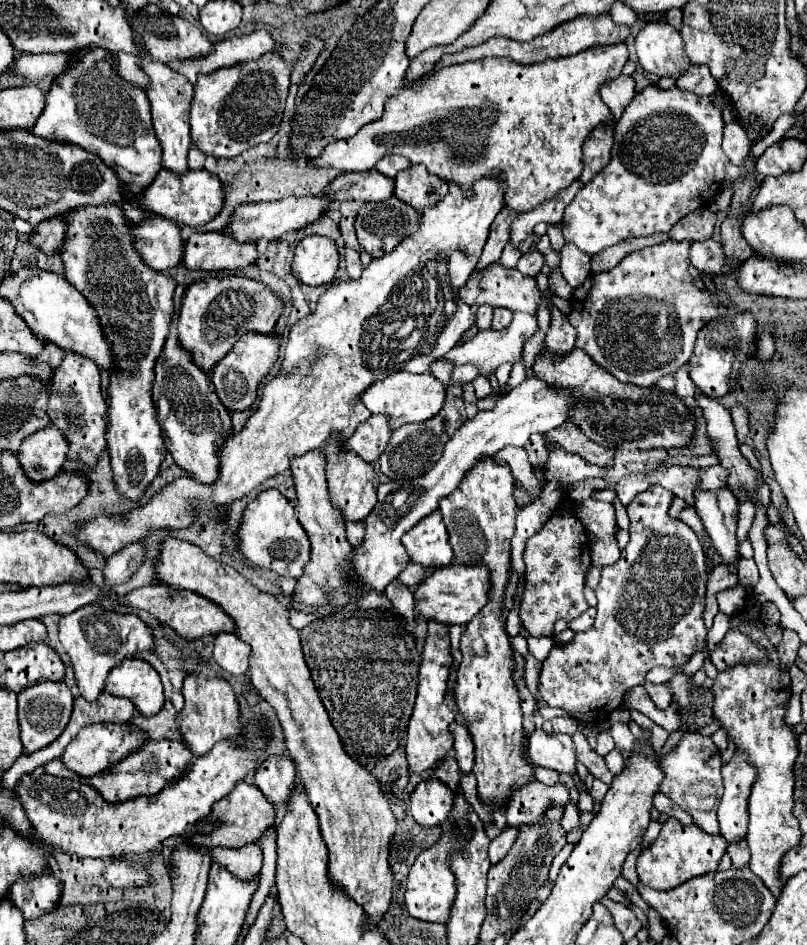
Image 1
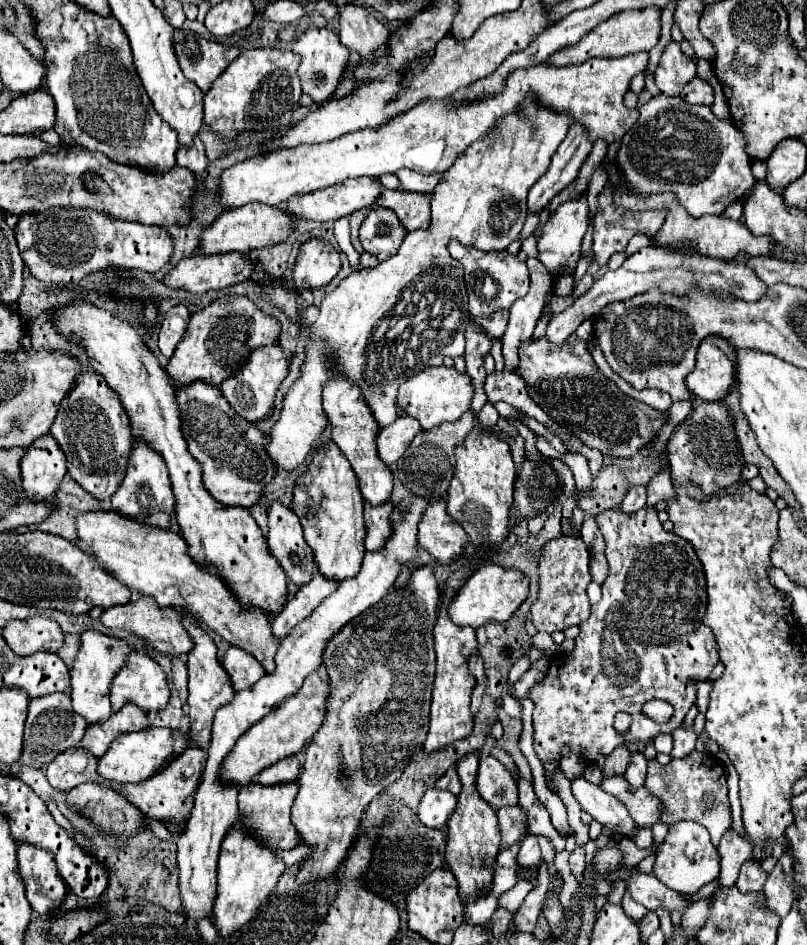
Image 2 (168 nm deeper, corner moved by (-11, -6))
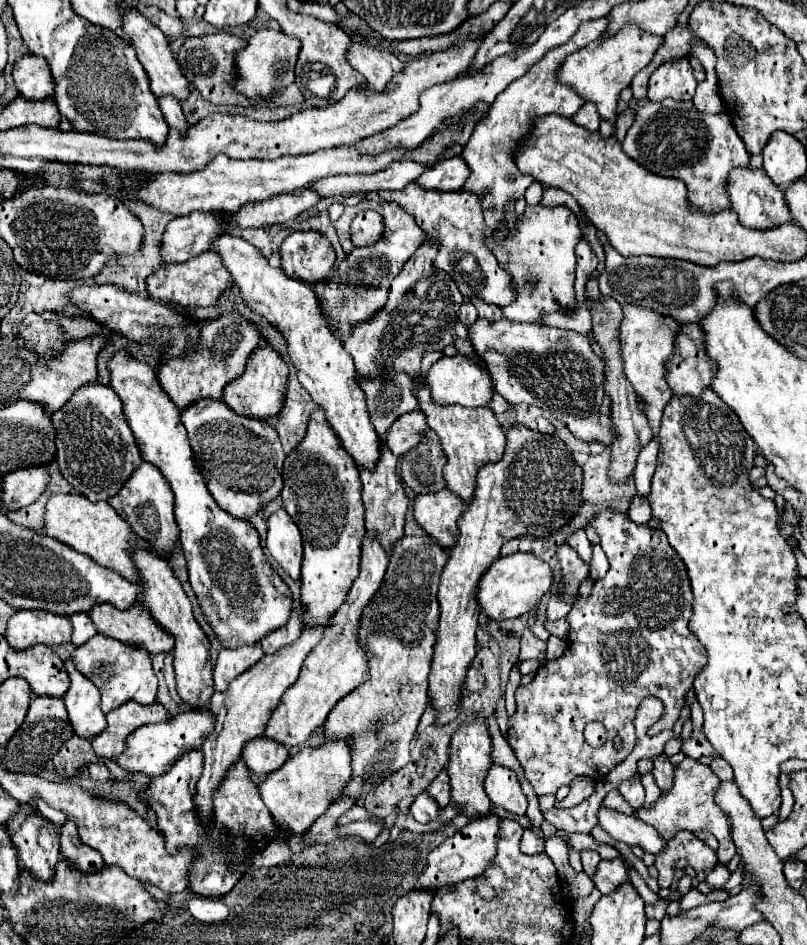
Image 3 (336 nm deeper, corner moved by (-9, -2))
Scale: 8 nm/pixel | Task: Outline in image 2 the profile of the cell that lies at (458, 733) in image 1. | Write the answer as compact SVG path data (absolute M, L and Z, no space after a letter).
M493 756L479 758L475 786L477 786L477 792L481 794L481 798L495 810L499 810L503 806L515 806L519 800L517 782L511 778L507 768Z

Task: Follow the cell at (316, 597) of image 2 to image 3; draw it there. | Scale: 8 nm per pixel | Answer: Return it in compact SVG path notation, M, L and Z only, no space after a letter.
M295 606L289 622L259 642L261 650L265 654L275 654L277 650L293 644L301 636L301 630L303 630L303 610L301 610L301 606Z

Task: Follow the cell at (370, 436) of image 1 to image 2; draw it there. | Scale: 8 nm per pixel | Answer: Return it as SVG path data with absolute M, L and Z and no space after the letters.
M399 416L391 426L385 426L377 434L375 444L377 444L379 458L385 464L397 462L403 456L403 452L407 450L407 446L411 444L411 440L415 438L417 432L421 432L421 426L415 418Z

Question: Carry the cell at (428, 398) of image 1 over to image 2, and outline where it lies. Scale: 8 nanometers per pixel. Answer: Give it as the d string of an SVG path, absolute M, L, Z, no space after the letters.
M439 366L439 368L421 370L415 378L409 378L407 382L403 382L397 394L397 402L399 402L397 406L403 410L405 416L419 420L423 430L429 430L443 422L459 420L461 414L471 408L471 398L473 398L471 378L467 374L457 372L455 368Z

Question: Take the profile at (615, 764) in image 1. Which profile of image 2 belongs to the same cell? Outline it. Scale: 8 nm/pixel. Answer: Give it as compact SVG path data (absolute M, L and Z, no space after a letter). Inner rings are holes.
M693 750L689 756L671 760L669 764L659 764L655 758L649 760L647 768L647 778L645 778L645 788L659 796L665 804L665 816L661 822L667 826L679 822L679 820L693 820L701 826L705 826L711 834L711 842L717 846L723 832L731 826L731 808L727 800L727 770L719 758L707 752ZM711 794L717 804L711 810L705 810L701 804L701 796Z

